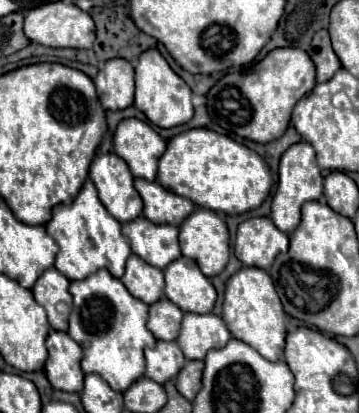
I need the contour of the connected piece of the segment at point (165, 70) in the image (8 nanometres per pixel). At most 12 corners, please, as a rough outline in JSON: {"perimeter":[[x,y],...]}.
{"perimeter":[[148,49],[134,105],[162,129],[192,119],[192,91]]}

